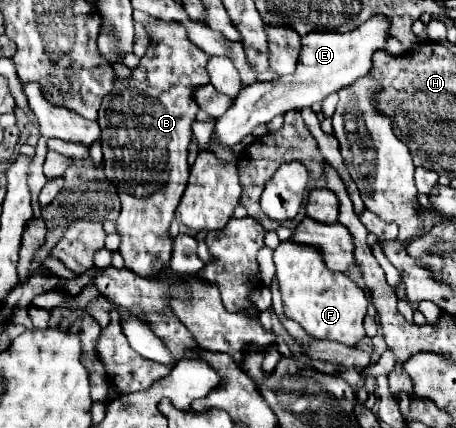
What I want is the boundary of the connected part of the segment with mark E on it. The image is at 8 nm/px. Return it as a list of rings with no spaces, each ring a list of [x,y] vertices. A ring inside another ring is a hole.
[[[374,16],[352,32],[310,32],[302,38],[302,50],[298,58],[296,72],[270,82],[256,82],[240,90],[234,104],[228,108],[224,116],[216,120],[212,140],[208,142],[208,150],[212,146],[230,148],[238,144],[244,136],[252,134],[258,124],[268,124],[274,116],[286,114],[294,108],[308,108],[322,102],[328,94],[338,92],[338,88],[350,86],[354,80],[364,76],[372,68],[372,54],[376,50],[384,50],[386,38],[390,36],[390,24],[386,16]]]

